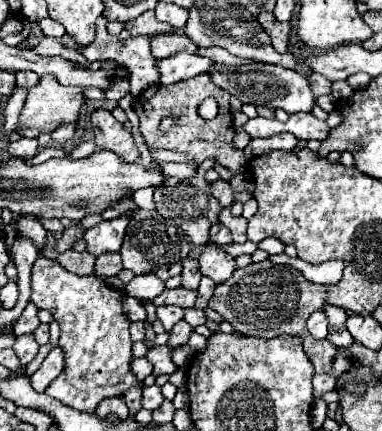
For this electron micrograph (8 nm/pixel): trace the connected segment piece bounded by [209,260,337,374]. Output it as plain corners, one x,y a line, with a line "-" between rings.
269,260
259,264
249,264
247,268
235,270
233,276
215,288
213,298
209,300
209,308
219,312
223,320
231,322
231,326
245,336
259,338
277,338
283,334
291,334
301,338
305,354
315,366
317,374
327,374
333,370
337,348
326,339
316,340
306,329
305,320
317,310
325,310
327,306
327,288
305,280
305,276
283,264
271,264

